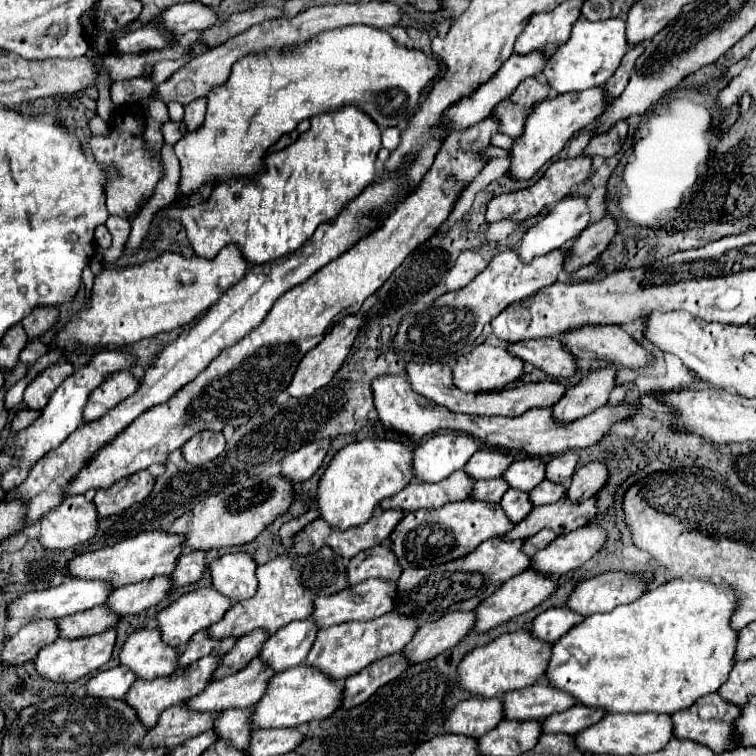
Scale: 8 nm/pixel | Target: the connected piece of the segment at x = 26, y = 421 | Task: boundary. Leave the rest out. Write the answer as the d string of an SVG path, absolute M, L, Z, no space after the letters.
M24 407L24 409L20 409L16 415L14 415L14 419L12 419L12 423L10 423L10 427L12 427L12 431L16 433L16 431L22 431L22 429L26 429L28 425L32 425L32 421L36 421L38 419L38 411L34 411L34 409L28 409L28 407Z

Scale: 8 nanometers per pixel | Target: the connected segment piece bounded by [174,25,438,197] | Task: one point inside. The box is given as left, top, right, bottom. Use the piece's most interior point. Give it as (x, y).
(267, 94)

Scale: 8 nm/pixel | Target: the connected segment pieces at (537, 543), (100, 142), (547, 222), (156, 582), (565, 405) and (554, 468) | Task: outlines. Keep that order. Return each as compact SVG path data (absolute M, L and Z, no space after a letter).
M544 529L544 531L536 533L534 537L530 537L526 543L534 545L534 547L538 547L538 549L544 549L544 547L548 547L548 545L552 543L552 539L556 539L556 537L558 537L558 535L556 535L554 531L548 531L548 529Z
M138 101L126 103L114 109L112 121L108 123L110 133L106 137L94 135L90 139L92 155L98 163L108 165L110 171L116 171L116 175L110 175L110 181L106 185L106 207L110 215L118 215L122 219L132 219L152 197L158 181L164 175L160 151L152 151L146 145L144 139L144 111Z
M566 197L562 199L540 223L528 229L518 247L518 255L524 263L534 257L546 255L554 249L562 249L572 243L590 225L588 197Z
M152 577L144 579L140 583L124 585L112 591L108 597L108 607L118 615L134 615L144 609L150 609L158 605L162 599L166 599L172 591L172 577Z
M614 365L590 371L580 383L568 387L564 399L552 407L554 417L562 423L570 423L606 405L610 391L616 387L616 373L618 369Z
M568 451L568 453L562 453L562 455L556 455L550 463L548 463L548 469L546 469L546 477L552 479L554 483L564 483L568 485L572 481L572 475L574 475L574 469L578 465L578 455Z

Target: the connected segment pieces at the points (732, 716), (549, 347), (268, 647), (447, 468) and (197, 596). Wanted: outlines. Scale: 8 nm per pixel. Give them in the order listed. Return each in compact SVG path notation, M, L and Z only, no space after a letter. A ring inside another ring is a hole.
M718 693L700 697L692 707L684 711L676 711L672 715L674 721L674 737L690 739L710 747L716 755L732 749L736 739L732 739L732 723L740 717L740 705L728 703ZM708 705L708 719L700 717L702 707Z
M556 337L510 343L510 345L506 345L506 351L510 351L524 363L544 371L546 375L550 375L554 379L572 377L576 371L574 357L562 349L560 339L556 339Z
M312 617L288 623L264 643L258 657L266 661L274 671L296 667L306 661L306 655L312 649L318 631L320 627L316 627L316 621Z
M448 431L430 437L424 445L416 447L414 453L414 473L416 479L438 483L462 469L468 459L480 449L480 443L460 431Z
M206 587L206 589L196 589L192 593L182 595L178 601L174 601L170 607L162 609L158 613L158 623L160 623L160 631L162 631L162 639L172 645L172 647L186 647L186 643L190 641L190 637L198 631L208 629L210 625L218 623L220 617L224 617L224 613L232 607L232 601L224 595L220 595L216 589Z

